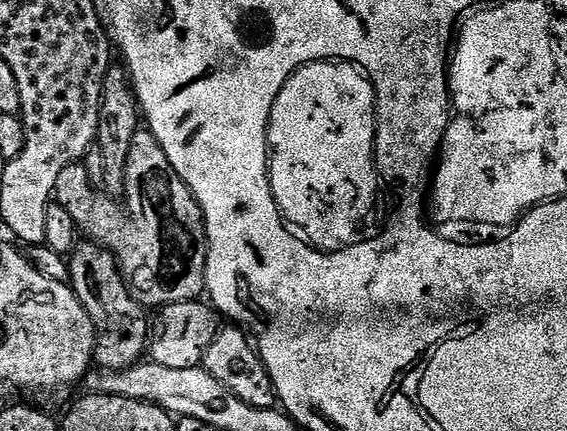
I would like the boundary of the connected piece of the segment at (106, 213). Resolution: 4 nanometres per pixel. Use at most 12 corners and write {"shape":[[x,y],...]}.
{"shape":[[148,129],[126,213],[66,166],[55,202],[146,309],[206,290],[206,218]]}

